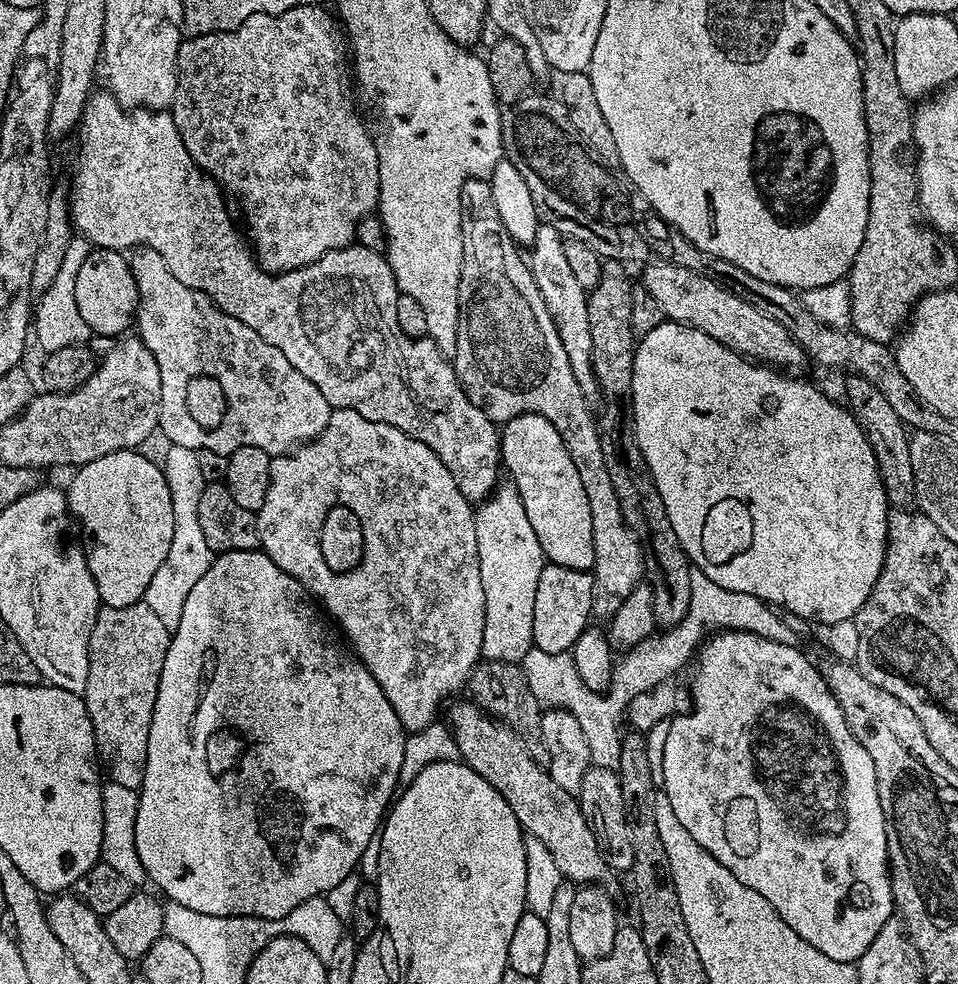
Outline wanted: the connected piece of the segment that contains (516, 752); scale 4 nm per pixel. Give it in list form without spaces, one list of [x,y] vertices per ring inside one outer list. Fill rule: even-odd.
[[[467,703],[456,704],[452,709],[450,709],[451,707],[447,709],[449,712],[446,720],[450,725],[452,738],[456,741],[459,759],[470,765],[478,774],[482,774],[482,778],[486,778],[486,782],[490,782],[490,786],[494,786],[498,790],[498,794],[502,794],[502,798],[506,798],[510,810],[514,810],[514,818],[518,818],[520,827],[524,829],[525,833],[544,843],[547,850],[550,850],[550,855],[554,858],[555,865],[558,866],[565,881],[577,886],[603,885],[605,883],[603,880],[610,876],[610,869],[600,854],[596,835],[592,833],[589,817],[586,815],[585,809],[580,807],[579,799],[573,793],[562,790],[562,786],[558,786],[558,782],[554,782],[554,778],[545,765],[534,762],[530,750],[526,750],[522,738],[514,729],[487,715],[479,704]]]

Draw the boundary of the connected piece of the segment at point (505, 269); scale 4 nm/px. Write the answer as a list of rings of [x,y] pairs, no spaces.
[[[484,178],[465,180],[460,197],[462,274],[454,353],[456,376],[470,402],[496,425],[503,426],[522,414],[538,414],[554,422],[554,430],[562,434],[590,502],[590,526],[594,530],[594,562],[590,571],[596,581],[592,615],[597,621],[604,620],[600,622],[611,621],[622,602],[630,598],[630,590],[645,579],[644,547],[626,518],[622,518],[618,494],[614,494],[602,459],[597,417],[570,370],[566,346],[562,346],[554,317],[546,310],[529,261],[520,257],[521,249],[502,226],[491,183]]]

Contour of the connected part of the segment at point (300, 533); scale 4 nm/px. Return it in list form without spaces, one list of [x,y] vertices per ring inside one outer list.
[[[333,408],[330,422],[326,422],[322,434],[299,445],[291,454],[273,459],[266,502],[262,502],[256,512],[256,521],[260,548],[271,558],[274,566],[302,582],[309,597],[319,601],[323,611],[340,623],[339,631],[348,635],[351,651],[363,662],[366,670],[374,674],[374,682],[382,686],[382,694],[390,698],[390,706],[394,706],[394,714],[398,714],[398,722],[402,722],[405,733],[421,732],[432,725],[439,717],[436,715],[440,707],[441,712],[445,707],[444,699],[454,695],[459,688],[463,689],[480,663],[486,626],[486,594],[482,594],[482,570],[478,562],[476,513],[462,490],[458,490],[458,482],[454,482],[450,470],[442,466],[438,454],[434,454],[430,446],[418,442],[418,438],[394,426],[386,426],[386,422],[370,422],[370,418],[362,418],[358,410]]]

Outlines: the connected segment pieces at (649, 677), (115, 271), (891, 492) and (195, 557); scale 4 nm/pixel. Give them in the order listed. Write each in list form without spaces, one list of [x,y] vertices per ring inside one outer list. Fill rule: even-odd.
[[[693,567],[690,574],[688,619],[659,634],[648,636],[638,646],[627,649],[621,655],[624,657],[621,660],[619,657],[613,667],[612,686],[607,692],[601,694],[587,691],[584,683],[576,678],[576,665],[570,662],[569,653],[566,652],[546,654],[546,650],[538,650],[534,646],[526,654],[522,667],[526,682],[530,682],[530,690],[534,690],[534,698],[538,698],[541,706],[559,706],[574,714],[578,720],[584,720],[582,730],[586,734],[586,742],[590,742],[593,765],[616,770],[620,766],[620,720],[622,724],[630,701],[645,690],[657,688],[660,683],[672,678],[691,656],[693,659],[697,655],[705,634],[721,632],[758,634],[760,638],[770,638],[770,642],[782,642],[782,646],[797,646],[802,640],[801,636],[794,634],[782,622],[773,605],[754,598],[754,594],[738,594],[734,590],[726,590],[726,586],[710,582],[710,578],[706,578],[700,568]]]
[[[93,247],[89,251],[88,257],[82,262],[82,266],[78,266],[78,274],[74,278],[74,302],[78,302],[78,314],[82,314],[89,333],[96,335],[97,332],[100,336],[117,335],[116,337],[127,333],[133,327],[136,318],[136,305],[140,303],[138,286],[134,282],[129,257],[123,251],[115,248]]]
[[[855,374],[847,377],[844,388],[848,391],[847,407],[862,426],[870,446],[874,450],[874,458],[878,462],[878,470],[882,478],[882,486],[886,490],[886,498],[892,508],[906,508],[909,510],[917,507],[916,487],[914,486],[914,465],[910,463],[909,429],[898,418],[898,413],[890,406],[882,390],[874,386],[862,376]]]
[[[168,444],[165,447],[162,467],[166,486],[170,486],[170,502],[174,502],[174,539],[170,542],[170,551],[166,554],[166,562],[158,566],[154,578],[150,578],[150,586],[146,586],[143,604],[150,606],[154,614],[166,626],[169,634],[178,630],[178,622],[182,618],[182,606],[186,606],[186,598],[190,590],[206,570],[210,570],[214,554],[210,546],[206,546],[206,538],[202,534],[202,525],[198,523],[198,502],[206,487],[204,480],[204,464],[201,453],[195,448]]]

